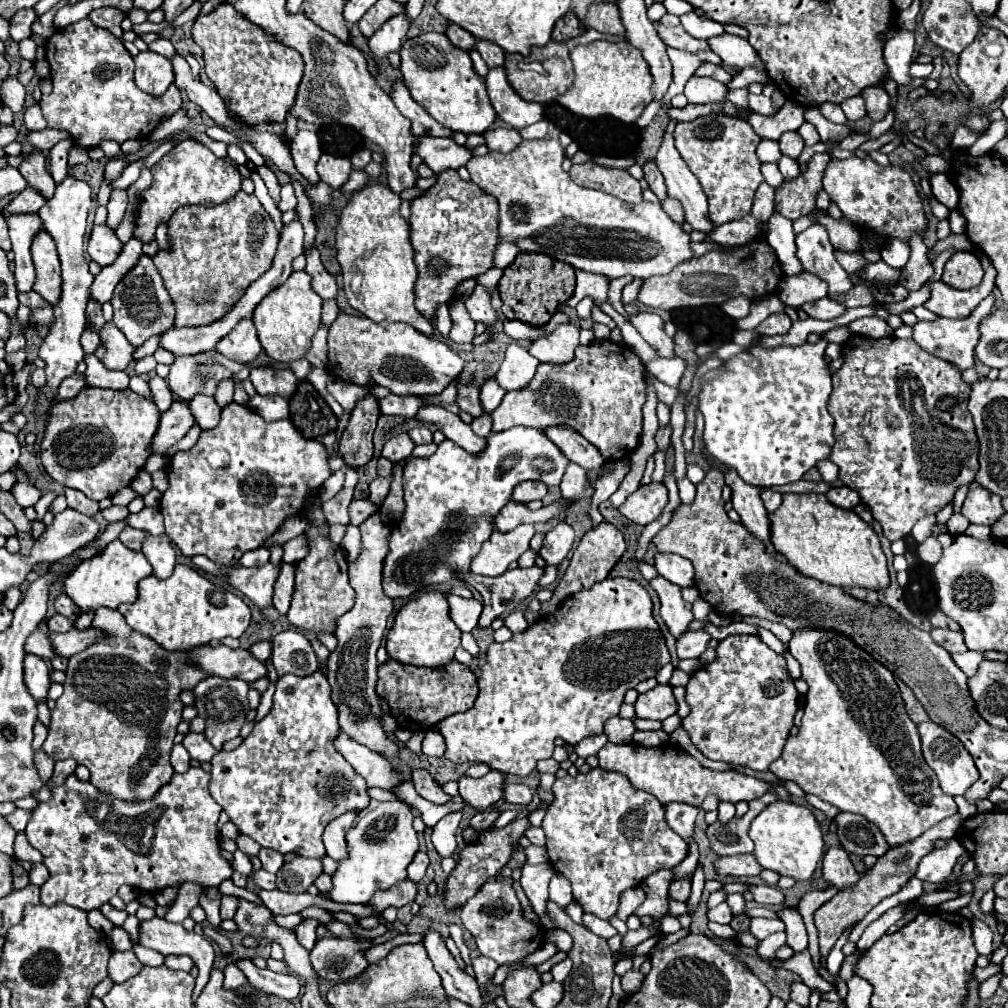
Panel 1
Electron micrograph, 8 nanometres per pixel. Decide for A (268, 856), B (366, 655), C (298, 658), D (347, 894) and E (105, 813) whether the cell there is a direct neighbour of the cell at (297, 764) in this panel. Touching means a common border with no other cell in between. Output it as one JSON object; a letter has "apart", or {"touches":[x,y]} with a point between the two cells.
{"A":{"touches":[273,849]},"B":{"touches":[333,702]},"C":{"touches":[298,675]},"D":{"touches":[365,806]},"E":{"touches":[212,795]}}

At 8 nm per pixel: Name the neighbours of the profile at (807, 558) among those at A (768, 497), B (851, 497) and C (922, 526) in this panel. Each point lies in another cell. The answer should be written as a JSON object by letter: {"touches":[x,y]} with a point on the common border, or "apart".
{"A":{"touches":[779,506]},"B":{"touches":[836,505]},"C":"apart"}

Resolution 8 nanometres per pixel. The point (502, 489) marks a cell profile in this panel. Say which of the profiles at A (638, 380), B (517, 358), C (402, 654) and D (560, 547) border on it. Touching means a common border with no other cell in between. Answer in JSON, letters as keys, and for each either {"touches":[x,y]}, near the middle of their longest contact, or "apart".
{"A":{"touches":[518,425]},"B":"apart","C":{"touches":[415,594]},"D":"apart"}

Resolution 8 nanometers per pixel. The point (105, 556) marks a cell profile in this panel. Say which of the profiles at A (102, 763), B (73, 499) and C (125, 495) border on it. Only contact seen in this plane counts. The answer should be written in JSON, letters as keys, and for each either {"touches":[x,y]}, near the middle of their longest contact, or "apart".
{"A":{"touches":[106,606]},"B":"apart","C":"apart"}

